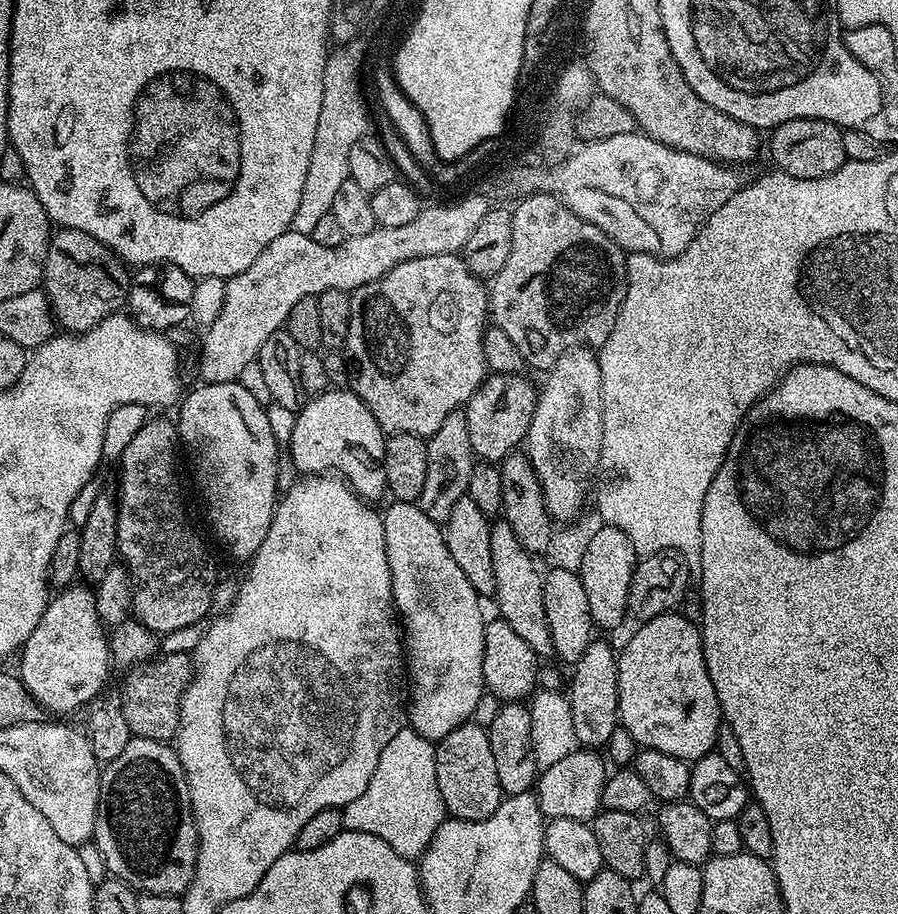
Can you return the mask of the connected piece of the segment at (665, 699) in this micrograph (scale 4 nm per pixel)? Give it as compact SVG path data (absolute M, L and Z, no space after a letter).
M673 610L643 621L632 635L623 641L618 652L619 727L630 730L640 748L662 750L685 762L701 760L716 746L716 735L722 723L720 703L706 670L702 632L693 621Z

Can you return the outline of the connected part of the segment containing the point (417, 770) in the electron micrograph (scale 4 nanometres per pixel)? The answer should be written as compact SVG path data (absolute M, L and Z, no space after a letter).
M410 726L398 730L386 750L382 750L366 790L362 790L354 802L343 805L342 811L347 831L374 834L374 838L382 838L386 846L398 850L398 854L420 857L446 819L442 794L438 790L436 744L422 738L422 734Z

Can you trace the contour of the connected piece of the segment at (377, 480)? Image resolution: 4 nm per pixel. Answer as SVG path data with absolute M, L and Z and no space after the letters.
M329 387L328 391L305 399L296 412L294 432L286 445L293 466L300 474L335 474L348 484L360 499L376 502L385 495L388 483L384 469L386 434L378 426L378 418L370 414L366 402L351 387Z

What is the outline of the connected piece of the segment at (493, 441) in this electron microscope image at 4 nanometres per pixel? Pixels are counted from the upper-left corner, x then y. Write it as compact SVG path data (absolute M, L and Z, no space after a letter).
M497 372L489 375L478 391L468 399L463 409L466 418L466 426L470 426L470 446L472 455L480 462L499 462L504 460L510 453L517 451L527 441L530 422L534 418L536 409L537 385L531 384L524 374L508 374Z

